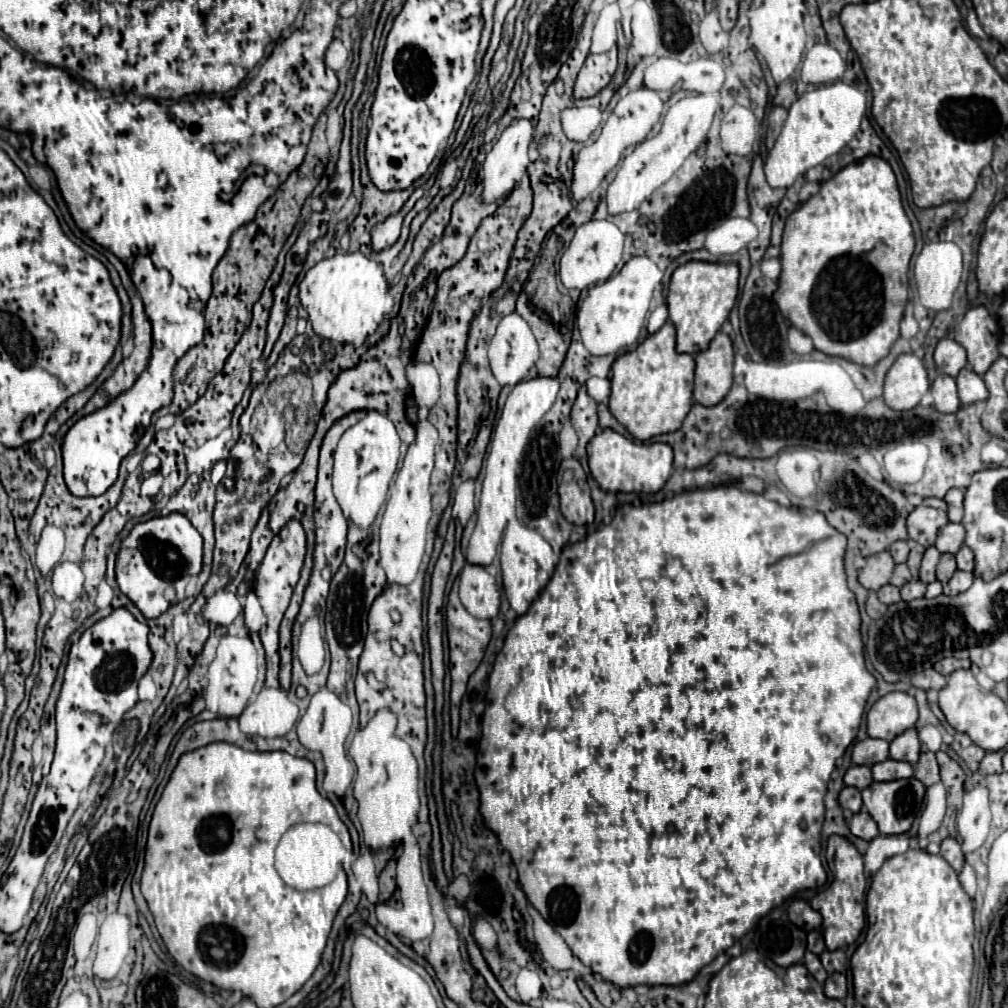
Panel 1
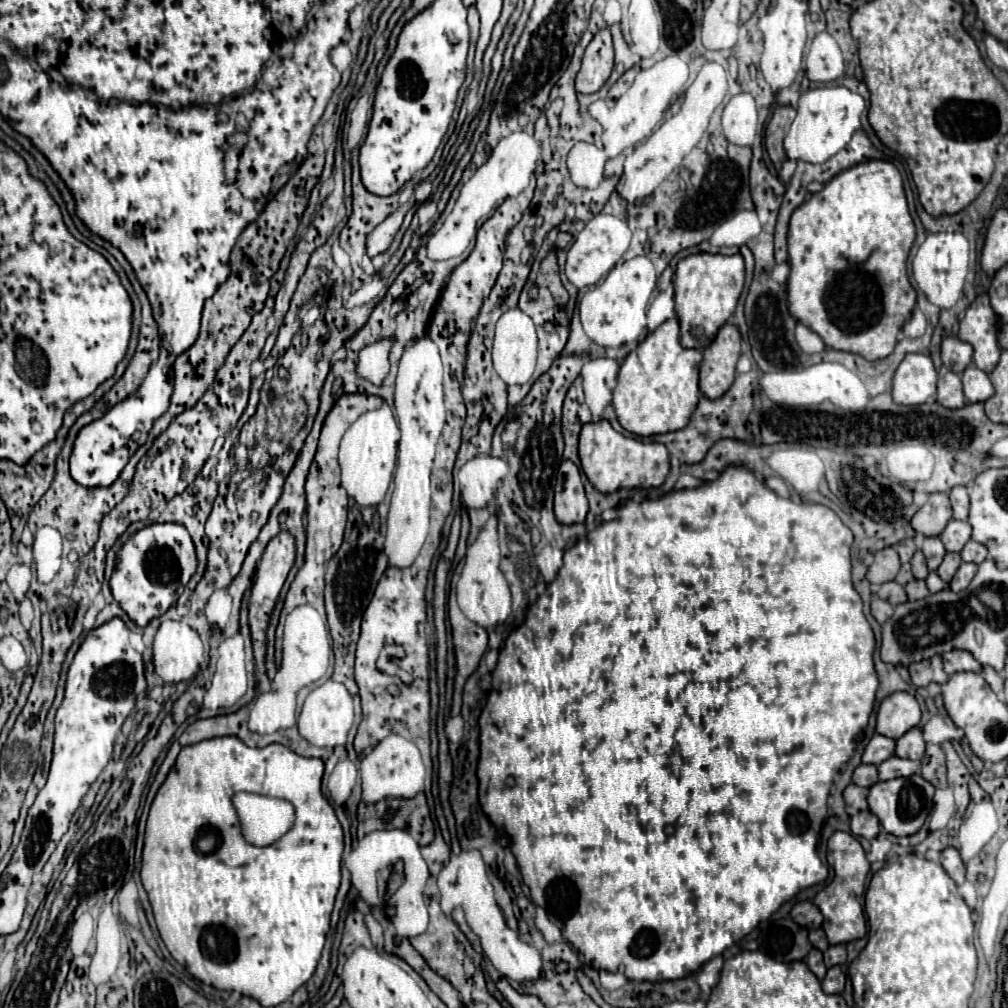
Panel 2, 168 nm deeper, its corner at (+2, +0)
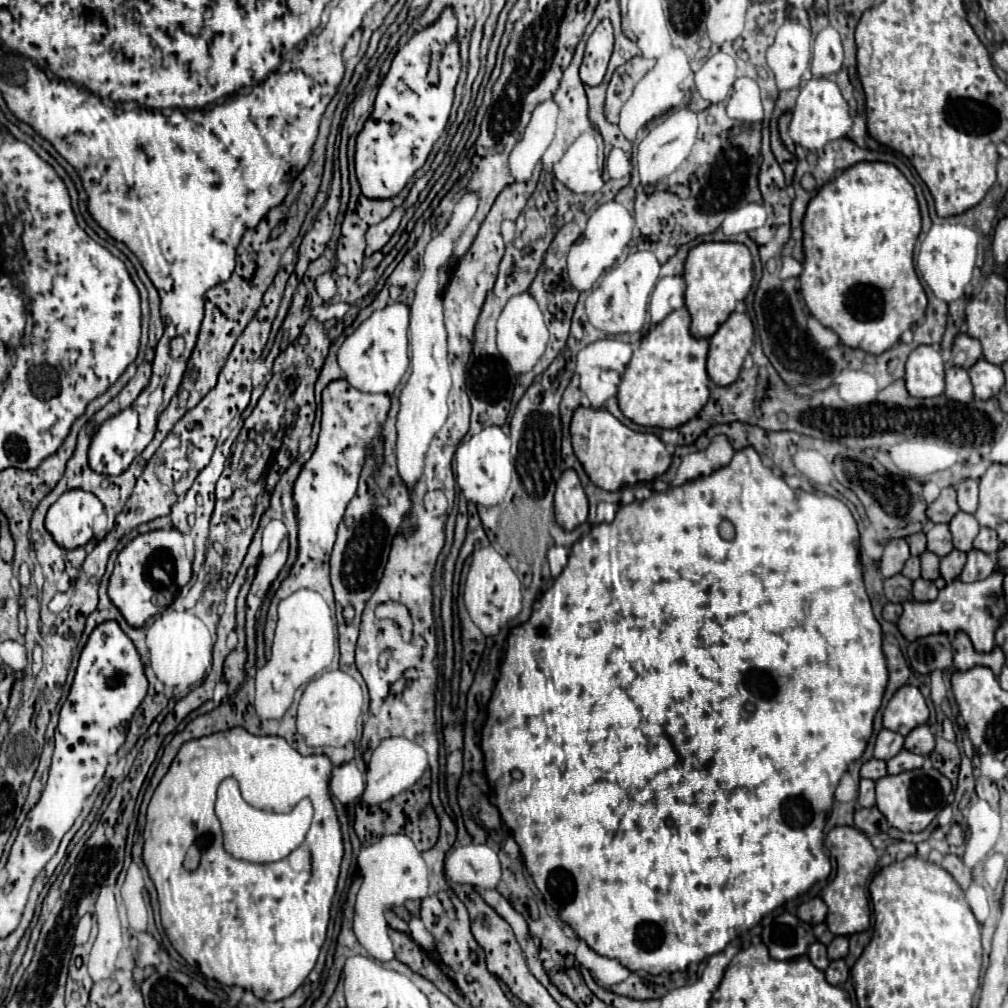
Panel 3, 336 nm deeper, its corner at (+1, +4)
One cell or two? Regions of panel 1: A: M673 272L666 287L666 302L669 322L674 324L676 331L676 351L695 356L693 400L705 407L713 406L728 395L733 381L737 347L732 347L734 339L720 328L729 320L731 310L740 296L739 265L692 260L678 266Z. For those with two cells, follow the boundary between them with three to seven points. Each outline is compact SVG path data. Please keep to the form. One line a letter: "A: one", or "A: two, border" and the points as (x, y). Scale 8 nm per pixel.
A: two, border (720, 331), (711, 339), (706, 348), (694, 355)

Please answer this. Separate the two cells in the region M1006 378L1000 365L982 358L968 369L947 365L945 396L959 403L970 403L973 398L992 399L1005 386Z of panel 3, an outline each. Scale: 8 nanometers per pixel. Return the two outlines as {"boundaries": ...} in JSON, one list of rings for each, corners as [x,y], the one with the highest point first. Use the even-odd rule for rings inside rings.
{"boundaries":[[[[985,358],[979,359],[968,372],[976,400],[992,399],[1005,386],[1006,378],[1002,366],[989,363]]],[[[947,365],[945,396],[959,403],[970,403],[974,398],[974,389],[968,369]]]]}

